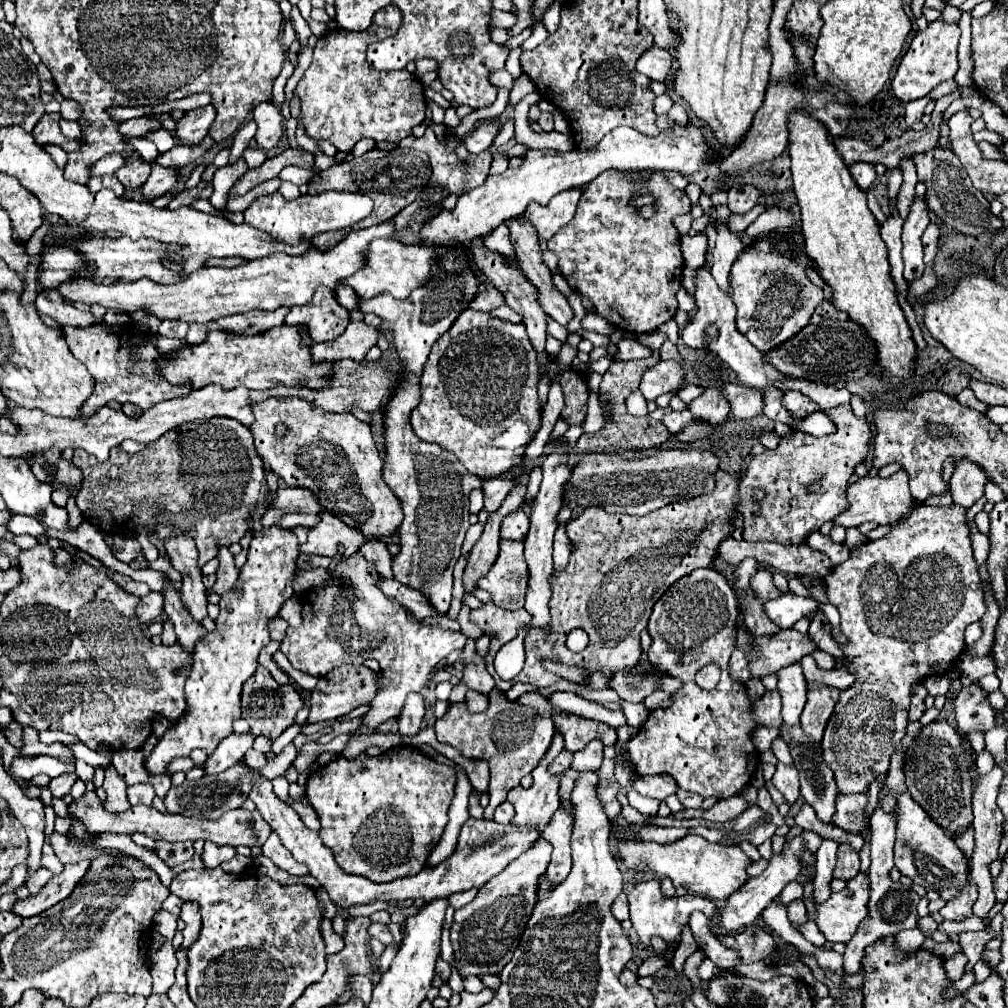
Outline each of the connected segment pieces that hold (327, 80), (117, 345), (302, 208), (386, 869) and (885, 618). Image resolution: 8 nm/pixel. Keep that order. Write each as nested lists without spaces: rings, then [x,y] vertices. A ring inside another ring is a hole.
[[[385,7],[377,11],[373,25],[369,31],[347,31],[347,29],[333,29],[319,37],[313,49],[313,61],[305,71],[303,79],[295,87],[295,95],[301,99],[301,119],[305,123],[305,131],[311,139],[319,141],[325,139],[337,147],[337,151],[351,153],[355,143],[363,137],[371,137],[375,141],[399,143],[409,135],[409,131],[425,121],[425,95],[423,83],[409,71],[377,71],[367,65],[365,51],[373,41],[379,41],[379,35],[395,35],[401,27],[401,13],[395,7]]]
[[[93,325],[89,329],[79,327],[65,327],[63,335],[67,339],[67,345],[71,353],[89,369],[89,373],[97,379],[97,387],[93,389],[93,395],[87,399],[81,408],[81,417],[89,417],[98,408],[105,406],[109,401],[119,403],[133,403],[141,409],[149,409],[161,401],[173,399],[173,397],[187,397],[193,389],[189,385],[173,385],[169,383],[159,367],[157,361],[165,357],[165,353],[157,351],[157,339],[159,335],[145,335],[145,339],[133,337],[133,331],[125,325]]]
[[[327,191],[321,195],[301,195],[295,201],[285,201],[281,193],[261,197],[257,199],[249,209],[243,212],[244,222],[273,239],[281,239],[283,243],[297,243],[301,237],[315,237],[325,231],[335,231],[335,229],[345,229],[361,219],[369,217],[373,211],[373,199],[365,193],[337,193],[337,191]]]
[[[397,747],[377,757],[361,753],[357,759],[347,761],[343,757],[331,761],[325,767],[315,769],[307,781],[307,801],[317,811],[321,821],[319,837],[331,849],[337,865],[351,873],[367,877],[375,883],[417,875],[423,869],[431,849],[439,843],[447,825],[447,811],[455,795],[457,775],[451,767],[429,761],[421,751],[413,747]]]
[[[957,503],[951,507],[919,505],[917,511],[893,527],[889,535],[867,541],[857,551],[851,551],[851,557],[833,567],[823,583],[829,601],[841,613],[841,631],[849,639],[849,645],[841,645],[849,659],[849,667],[845,669],[857,677],[857,685],[841,691],[841,699],[827,723],[821,741],[823,759],[837,775],[841,793],[865,793],[879,773],[887,775],[889,757],[905,735],[911,687],[925,677],[945,673],[965,647],[963,633],[967,625],[979,621],[985,613],[981,577],[977,573],[967,525],[967,509]]]

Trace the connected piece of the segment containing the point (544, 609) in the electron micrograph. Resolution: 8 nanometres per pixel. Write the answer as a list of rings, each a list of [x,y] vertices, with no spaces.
[[[553,453],[543,459],[541,489],[539,489],[537,499],[531,505],[531,529],[525,539],[525,559],[529,563],[531,579],[529,579],[529,595],[525,601],[525,609],[533,615],[533,627],[547,627],[549,625],[549,607],[547,605],[549,605],[549,595],[551,595],[549,575],[553,573],[553,535],[559,527],[557,513],[563,507],[563,491],[565,491],[569,477],[571,477],[569,467],[565,465],[567,459],[569,459],[567,453]]]

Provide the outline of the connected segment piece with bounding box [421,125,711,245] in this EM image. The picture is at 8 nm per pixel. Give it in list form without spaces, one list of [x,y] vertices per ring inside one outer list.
[[[617,127],[605,139],[589,149],[589,151],[527,151],[523,157],[523,163],[519,167],[509,167],[501,175],[489,175],[485,183],[473,191],[467,191],[457,201],[457,207],[453,211],[441,211],[441,215],[433,217],[421,231],[423,239],[427,243],[435,241],[439,245],[443,243],[463,243],[469,245],[469,239],[473,235],[481,235],[481,231],[493,231],[497,225],[511,217],[519,217],[525,213],[529,203],[545,205],[551,197],[555,197],[561,191],[577,189],[587,183],[591,183],[597,175],[617,169],[617,171],[677,171],[681,175],[689,175],[699,171],[705,161],[709,161],[711,155],[705,151],[705,139],[701,127],[673,127],[669,133],[659,133],[659,137],[649,139],[647,135],[641,135],[639,131],[633,131],[631,127]]]

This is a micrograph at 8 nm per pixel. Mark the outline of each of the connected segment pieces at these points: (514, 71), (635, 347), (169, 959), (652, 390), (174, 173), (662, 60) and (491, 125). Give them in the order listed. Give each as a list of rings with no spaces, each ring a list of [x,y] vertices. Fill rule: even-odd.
[[[521,48],[511,50],[509,52],[508,58],[505,63],[505,68],[511,73],[512,77],[516,80],[521,74],[522,69],[520,65],[520,56],[521,56]]]
[[[621,339],[615,343],[617,347],[617,359],[621,361],[631,361],[631,359],[643,359],[651,355],[651,349],[641,345],[637,339]]]
[[[167,941],[157,955],[151,959],[151,975],[153,975],[153,993],[167,993],[169,987],[175,983],[175,969],[177,957],[175,947]]]
[[[669,359],[657,363],[653,369],[647,369],[641,381],[641,393],[645,399],[653,401],[663,393],[677,393],[683,387],[685,369],[679,361]]]
[[[155,161],[153,171],[151,171],[145,187],[141,189],[145,201],[151,201],[151,199],[155,199],[159,195],[169,193],[175,187],[175,183],[179,181],[179,175],[181,175],[181,171],[177,167],[163,167],[163,165],[159,165]]]
[[[653,45],[651,49],[647,49],[647,51],[639,57],[635,69],[637,69],[639,73],[647,75],[649,79],[663,83],[663,81],[667,79],[669,71],[671,71],[671,55],[669,55],[667,49],[661,49],[661,47]]]
[[[487,119],[487,121],[479,123],[479,125],[463,139],[463,145],[467,147],[467,151],[469,151],[471,155],[479,155],[479,153],[487,151],[487,149],[493,145],[493,141],[495,141],[495,137],[499,135],[499,131],[501,131],[501,123],[499,123],[497,119]]]

